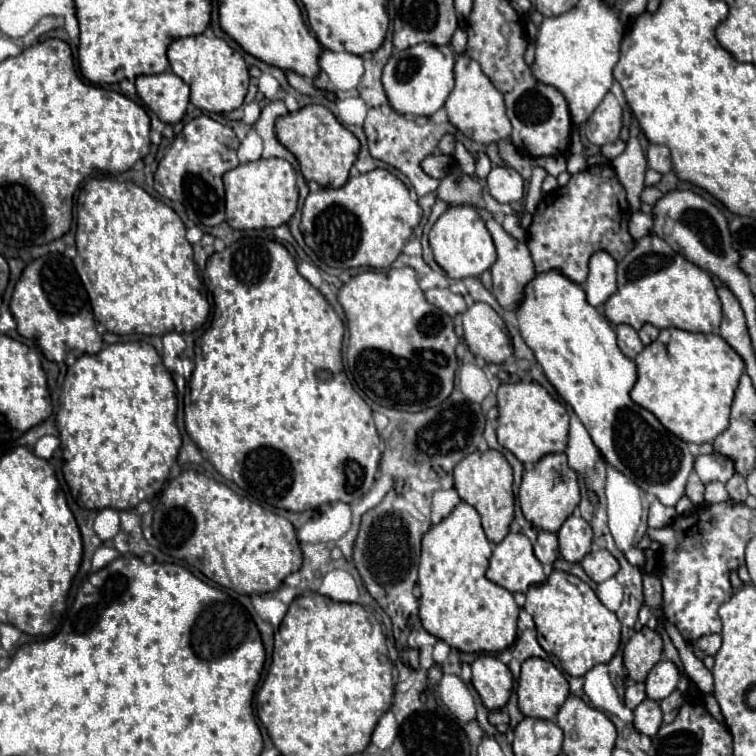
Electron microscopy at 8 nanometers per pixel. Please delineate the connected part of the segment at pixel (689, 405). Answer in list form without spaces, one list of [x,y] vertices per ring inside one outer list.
[[[665,328],[655,342],[645,346],[635,364],[637,382],[631,398],[653,412],[669,432],[685,442],[705,444],[727,430],[731,402],[745,372],[745,362],[721,336]]]

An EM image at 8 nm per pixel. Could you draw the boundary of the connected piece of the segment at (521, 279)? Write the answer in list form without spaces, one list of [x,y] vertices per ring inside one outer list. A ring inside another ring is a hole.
[[[487,218],[487,228],[497,248],[497,262],[491,266],[493,296],[505,310],[517,310],[525,286],[535,278],[535,264],[525,242],[511,238],[503,232],[501,224]]]

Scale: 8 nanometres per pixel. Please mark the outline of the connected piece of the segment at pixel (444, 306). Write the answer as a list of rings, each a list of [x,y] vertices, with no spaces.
[[[433,288],[433,290],[427,290],[425,292],[425,298],[427,298],[427,302],[431,302],[437,308],[441,308],[449,316],[455,316],[455,314],[461,314],[461,312],[467,310],[463,296],[461,294],[453,294],[449,288]]]

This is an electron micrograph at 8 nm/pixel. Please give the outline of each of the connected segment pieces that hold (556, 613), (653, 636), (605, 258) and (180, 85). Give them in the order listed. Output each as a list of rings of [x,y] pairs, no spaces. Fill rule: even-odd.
[[[553,570],[543,584],[527,590],[525,610],[533,616],[541,648],[557,656],[561,668],[571,676],[585,676],[597,664],[607,664],[621,644],[621,626],[617,616],[607,610],[589,584],[573,574]]]
[[[647,626],[641,628],[623,648],[623,664],[629,678],[635,682],[645,682],[651,668],[661,660],[661,650],[661,636]]]
[[[597,250],[589,258],[589,276],[583,284],[587,302],[591,306],[601,306],[615,292],[615,260],[609,252]]]
[[[171,70],[155,76],[139,76],[137,94],[167,124],[179,122],[189,104],[189,86]]]

